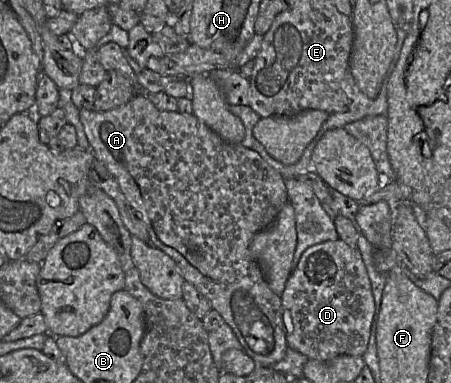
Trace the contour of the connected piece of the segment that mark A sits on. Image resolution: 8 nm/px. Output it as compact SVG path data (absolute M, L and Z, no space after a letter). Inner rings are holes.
M136 93L126 104L109 111L80 109L79 117L94 157L101 161L109 173L117 180L121 191L131 204L136 216L145 224L154 245L170 256L176 262L185 281L192 284L209 300L211 308L216 310L224 322L232 328L243 351L254 360L256 366L272 367L272 365L281 361L288 348L282 321L281 297L269 288L260 266L252 258L249 250L249 244L253 236L272 225L280 210L288 201L285 179L281 174L272 168L256 151L241 144L225 142L194 114L182 114L179 111L158 109L149 100L147 93Z

